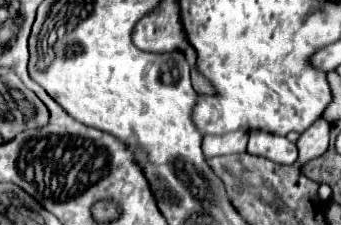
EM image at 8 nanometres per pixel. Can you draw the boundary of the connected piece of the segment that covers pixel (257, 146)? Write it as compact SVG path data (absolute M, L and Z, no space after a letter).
M253 132L253 134L249 134L247 152L255 154L255 156L269 158L273 162L281 162L281 164L295 164L297 162L295 144L283 136L279 138L279 136L267 136L263 132Z

